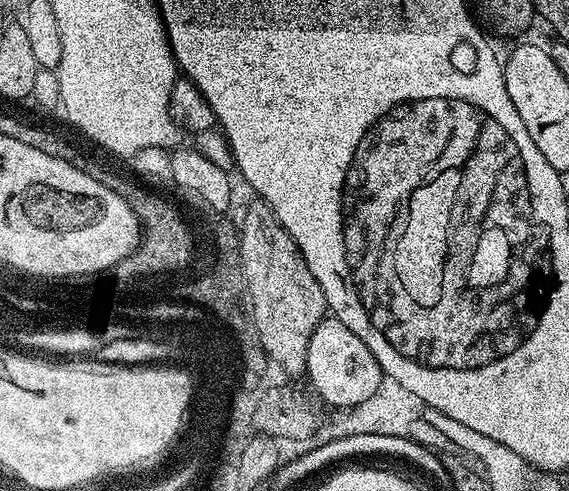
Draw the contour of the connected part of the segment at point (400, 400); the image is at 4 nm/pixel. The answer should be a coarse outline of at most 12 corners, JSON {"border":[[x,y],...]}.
{"border":[[383,377],[374,394],[331,411],[329,439],[410,438],[445,456],[459,449],[423,422],[427,405]]}

